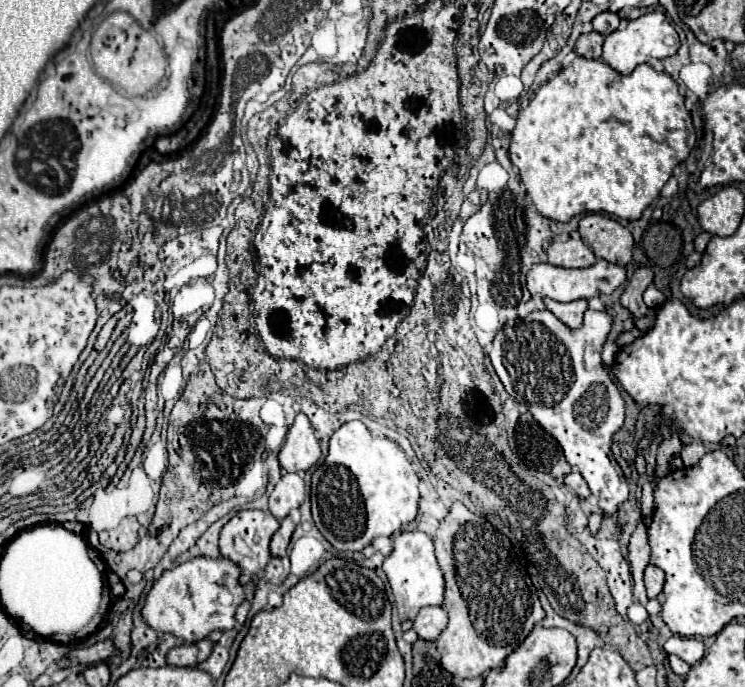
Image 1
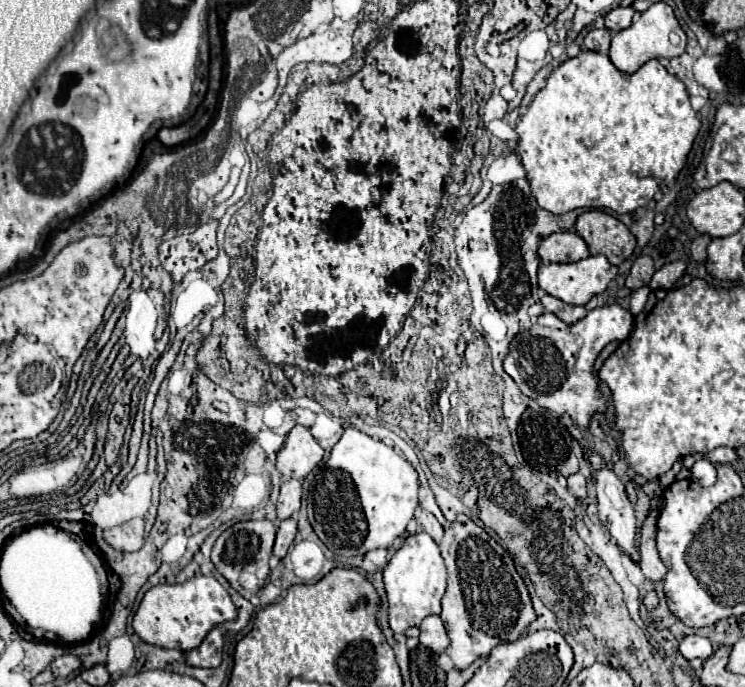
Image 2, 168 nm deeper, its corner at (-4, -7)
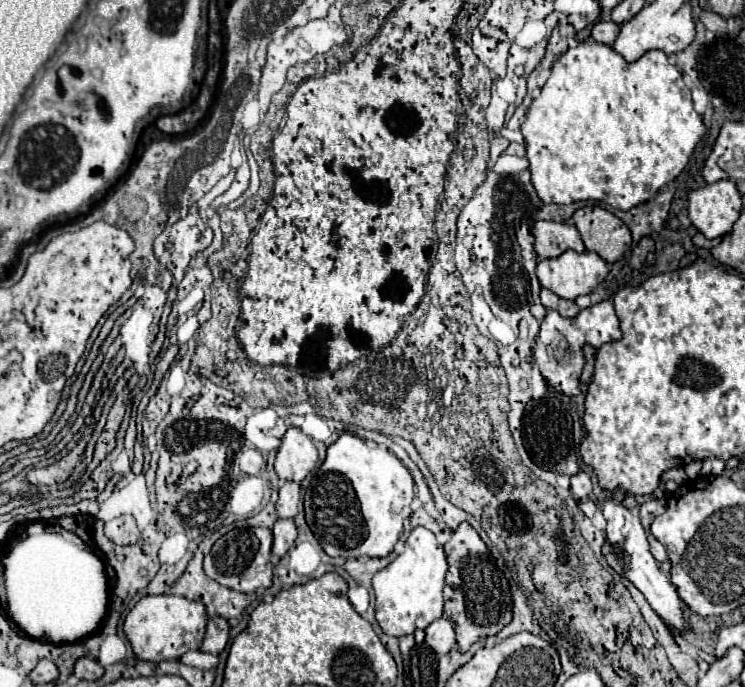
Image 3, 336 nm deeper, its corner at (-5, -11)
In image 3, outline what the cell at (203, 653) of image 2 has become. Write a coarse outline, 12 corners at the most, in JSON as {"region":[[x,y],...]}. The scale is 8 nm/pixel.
{"region":[[210,617],[200,649],[220,655],[228,643],[226,619]]}

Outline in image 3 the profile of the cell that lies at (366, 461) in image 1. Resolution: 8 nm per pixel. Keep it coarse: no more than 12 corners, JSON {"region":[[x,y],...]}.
{"region":[[352,433],[304,493],[330,557],[388,557],[414,479]]}

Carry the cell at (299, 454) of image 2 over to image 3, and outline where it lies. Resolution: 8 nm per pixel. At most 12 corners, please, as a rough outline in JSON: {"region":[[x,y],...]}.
{"region":[[290,427],[274,469],[282,481],[300,483],[316,465],[308,435]]}

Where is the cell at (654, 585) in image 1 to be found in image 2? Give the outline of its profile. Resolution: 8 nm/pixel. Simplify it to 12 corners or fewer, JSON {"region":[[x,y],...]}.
{"region":[[649,513],[641,531],[639,567],[645,579],[659,583],[667,569],[655,549],[653,525],[657,513]]}

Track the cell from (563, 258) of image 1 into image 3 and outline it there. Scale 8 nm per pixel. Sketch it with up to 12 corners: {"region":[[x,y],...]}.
{"region":[[536,221],[532,235],[540,259],[566,249],[586,251],[570,223]]}

